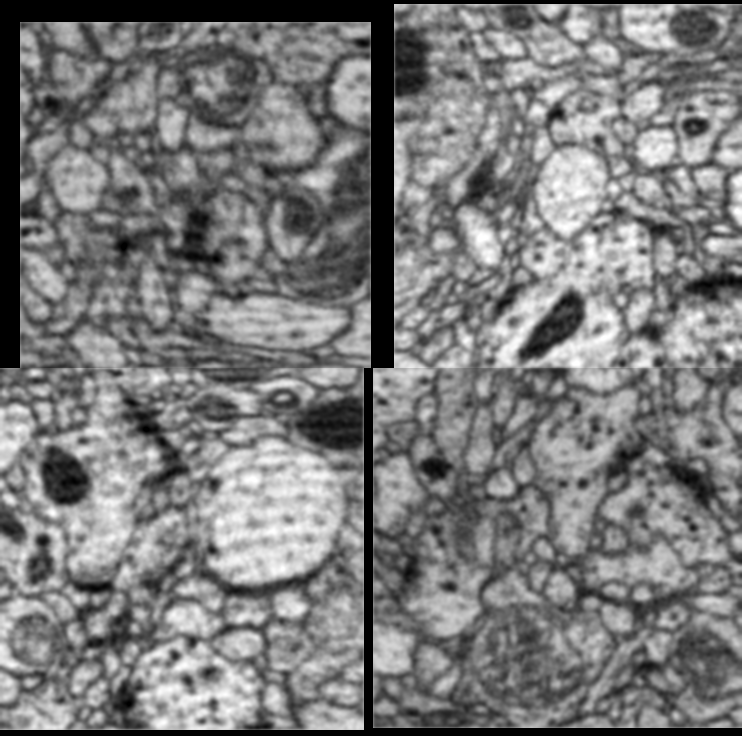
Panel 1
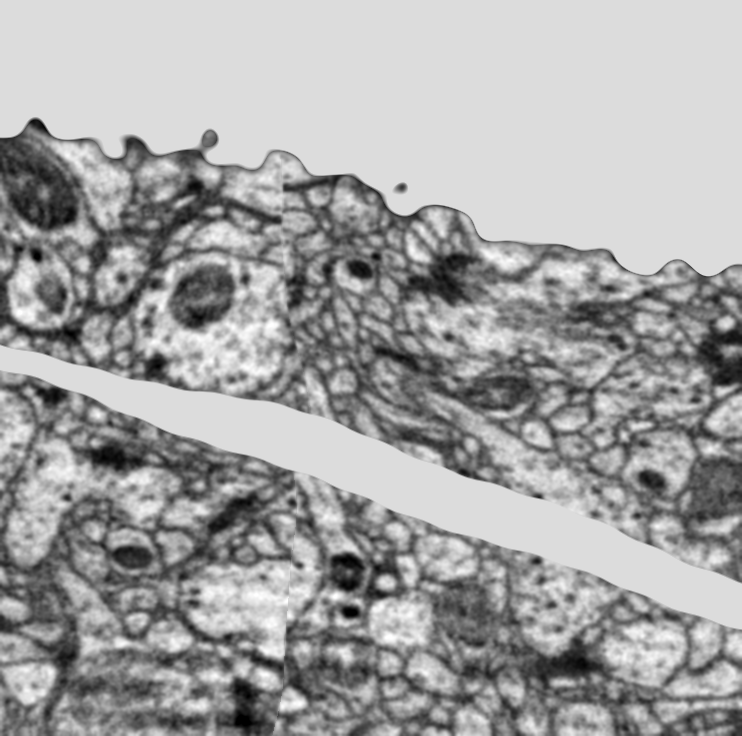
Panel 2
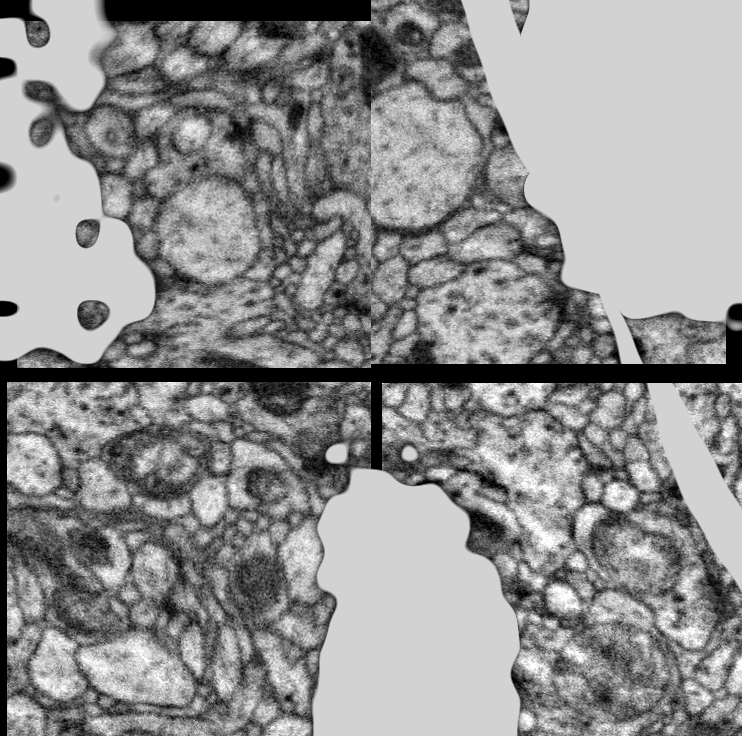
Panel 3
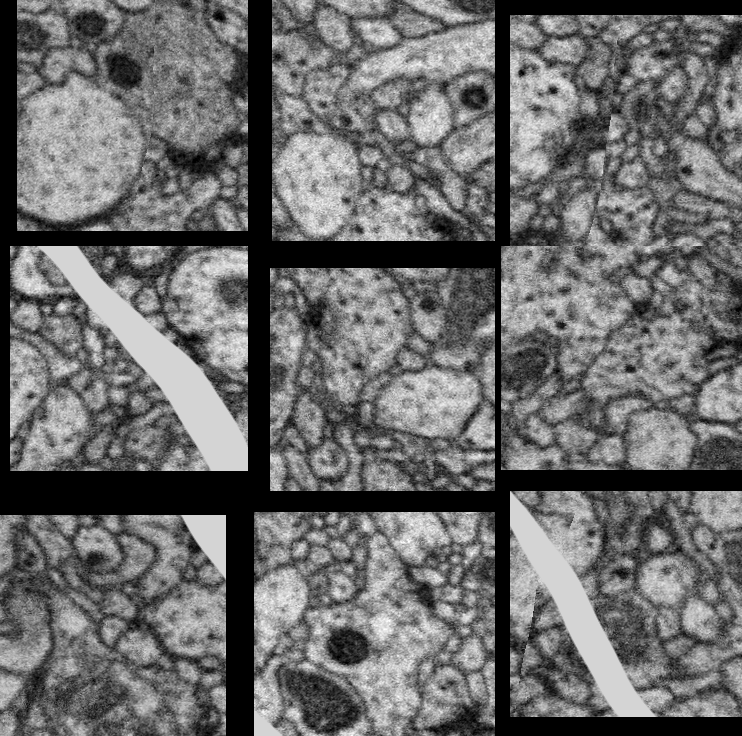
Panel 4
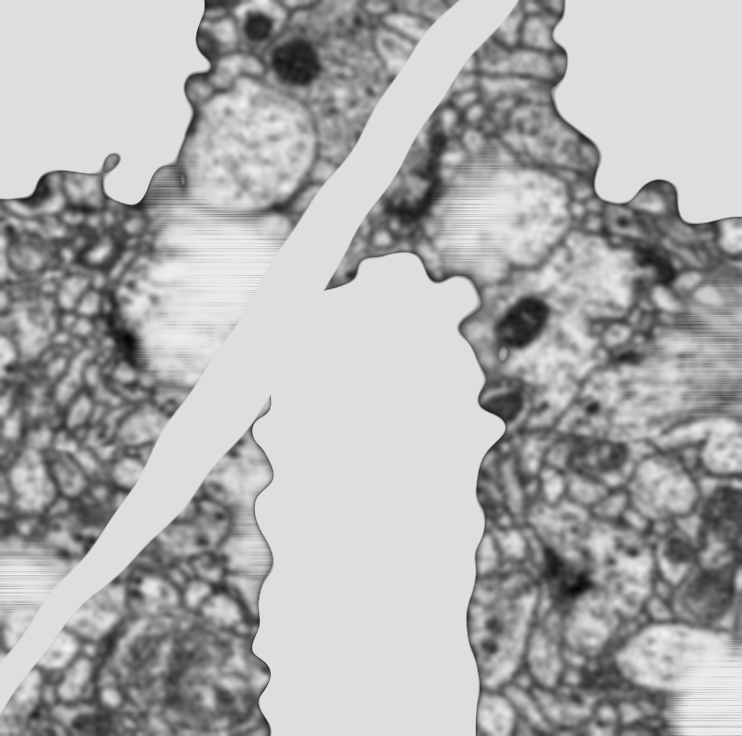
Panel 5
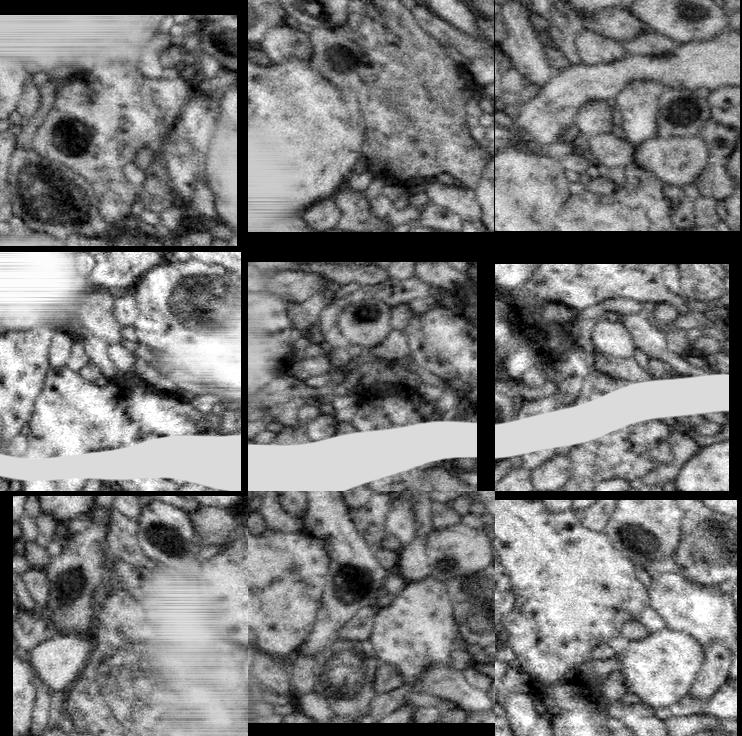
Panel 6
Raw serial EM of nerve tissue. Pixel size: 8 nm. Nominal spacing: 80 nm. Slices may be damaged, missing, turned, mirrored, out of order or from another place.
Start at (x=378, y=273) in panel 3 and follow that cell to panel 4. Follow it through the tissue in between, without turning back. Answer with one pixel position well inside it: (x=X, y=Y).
(x=597, y=69)

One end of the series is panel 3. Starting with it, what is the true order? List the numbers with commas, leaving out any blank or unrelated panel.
3, 1, 5, 4, 2, 6

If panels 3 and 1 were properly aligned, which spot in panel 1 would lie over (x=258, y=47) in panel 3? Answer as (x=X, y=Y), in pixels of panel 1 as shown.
(x=537, y=40)

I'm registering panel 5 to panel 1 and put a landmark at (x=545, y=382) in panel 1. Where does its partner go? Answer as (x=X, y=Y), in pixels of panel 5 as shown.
(x=124, y=375)

